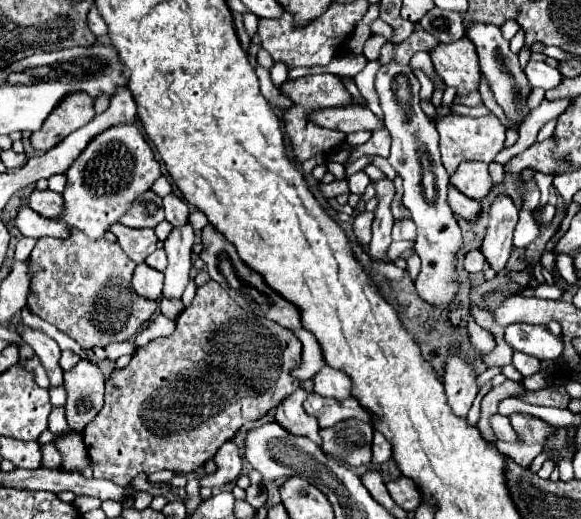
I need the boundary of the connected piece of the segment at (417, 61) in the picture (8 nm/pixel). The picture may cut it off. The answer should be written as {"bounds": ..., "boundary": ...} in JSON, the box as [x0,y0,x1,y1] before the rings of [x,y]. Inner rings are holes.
{"bounds":[409,52,435,76],"boundary":[[[417,52],[417,54],[411,58],[411,64],[409,64],[409,66],[411,66],[411,68],[421,68],[427,76],[435,74],[433,64],[431,64],[431,58],[429,58],[427,52]]]}

